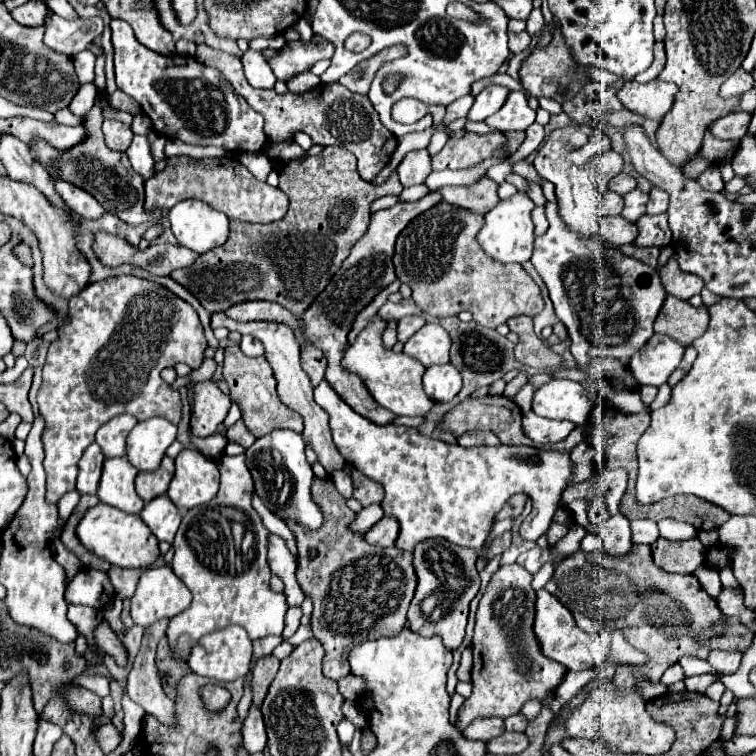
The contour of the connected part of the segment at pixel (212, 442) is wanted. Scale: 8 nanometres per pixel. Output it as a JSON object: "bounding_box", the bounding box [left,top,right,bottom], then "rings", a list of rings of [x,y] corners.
{"bounding_box":[189,429,227,459],"rings":[[[189,429],[189,437],[195,448],[211,459],[217,459],[224,454],[227,438],[216,432],[209,438],[195,437]]]}

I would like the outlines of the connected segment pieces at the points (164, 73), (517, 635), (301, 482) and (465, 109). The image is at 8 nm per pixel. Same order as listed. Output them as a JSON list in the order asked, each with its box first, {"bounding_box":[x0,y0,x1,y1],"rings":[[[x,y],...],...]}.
[{"bounding_box":[111,19,267,153],"rings":[[[113,19],[111,29],[117,87],[141,103],[159,135],[189,145],[217,145],[241,153],[261,153],[265,149],[267,135],[263,131],[263,117],[235,93],[217,69],[197,63],[195,57],[165,57],[145,49],[135,39],[131,25],[121,19]]]},{"bounding_box":[455,565,565,731],"rings":[[[503,565],[497,569],[497,573],[491,577],[479,607],[477,607],[477,623],[475,623],[475,635],[473,635],[473,651],[481,659],[481,667],[473,667],[473,695],[459,707],[455,727],[463,731],[473,719],[477,717],[509,717],[521,711],[523,703],[529,699],[539,699],[543,701],[551,687],[559,685],[561,679],[565,677],[565,669],[561,665],[555,665],[539,653],[539,645],[535,641],[535,635],[531,633],[531,621],[535,619],[535,591],[531,587],[533,575],[525,571],[521,565]]]},{"bounding_box":[245,429,323,529],"rings":[[[277,429],[275,433],[259,437],[245,451],[245,455],[247,455],[247,467],[253,475],[255,491],[263,499],[267,509],[281,519],[295,519],[309,529],[319,529],[319,523],[323,523],[323,513],[311,501],[313,471],[305,457],[303,437],[289,429]]]},{"bounding_box":[444,93,474,125],"rings":[[[469,93],[448,105],[444,123],[448,125],[459,117],[466,117],[473,103],[474,97]]]}]

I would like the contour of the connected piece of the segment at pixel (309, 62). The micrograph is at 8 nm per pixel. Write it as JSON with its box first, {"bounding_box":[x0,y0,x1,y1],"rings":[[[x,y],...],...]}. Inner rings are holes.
{"bounding_box":[267,35,335,81],"rings":[[[313,35],[309,43],[303,43],[301,39],[287,41],[275,57],[267,59],[267,63],[279,81],[289,81],[297,73],[309,71],[317,61],[331,59],[333,49],[335,47],[327,39]]]}

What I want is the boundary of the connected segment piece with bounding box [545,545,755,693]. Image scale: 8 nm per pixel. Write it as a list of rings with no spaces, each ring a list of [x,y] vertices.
[[[647,545],[633,547],[635,549],[623,557],[613,557],[603,551],[575,551],[555,563],[555,573],[545,585],[545,589],[573,613],[577,625],[601,625],[605,631],[621,631],[635,649],[641,649],[651,657],[647,665],[617,665],[615,683],[619,689],[631,689],[637,693],[633,677],[635,671],[647,673],[653,681],[659,681],[663,671],[677,663],[681,655],[707,659],[713,649],[745,653],[751,647],[755,633],[735,619],[727,621],[721,637],[707,641],[707,645],[699,645],[691,633],[695,633],[695,629],[703,629],[703,625],[711,625],[711,621],[723,615],[717,601],[705,593],[697,577],[663,573],[653,565]]]

